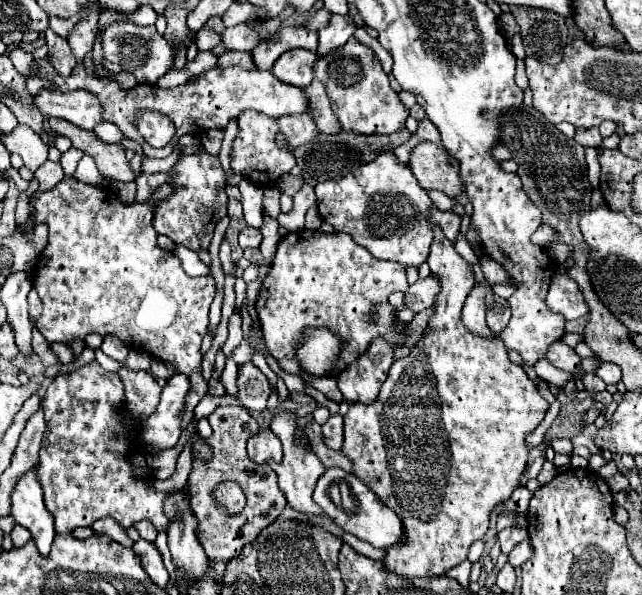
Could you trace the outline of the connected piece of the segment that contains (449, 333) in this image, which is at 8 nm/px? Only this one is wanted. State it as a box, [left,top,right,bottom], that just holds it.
[342,225,548,577]

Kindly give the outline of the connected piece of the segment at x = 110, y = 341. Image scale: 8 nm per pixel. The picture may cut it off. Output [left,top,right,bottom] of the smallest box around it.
[104,335,128,361]

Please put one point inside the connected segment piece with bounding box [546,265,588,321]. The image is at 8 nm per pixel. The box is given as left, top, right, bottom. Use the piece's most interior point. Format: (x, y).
(563, 297)

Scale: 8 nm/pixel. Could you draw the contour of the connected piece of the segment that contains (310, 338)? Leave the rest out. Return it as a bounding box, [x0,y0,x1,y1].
[298,329,338,377]

